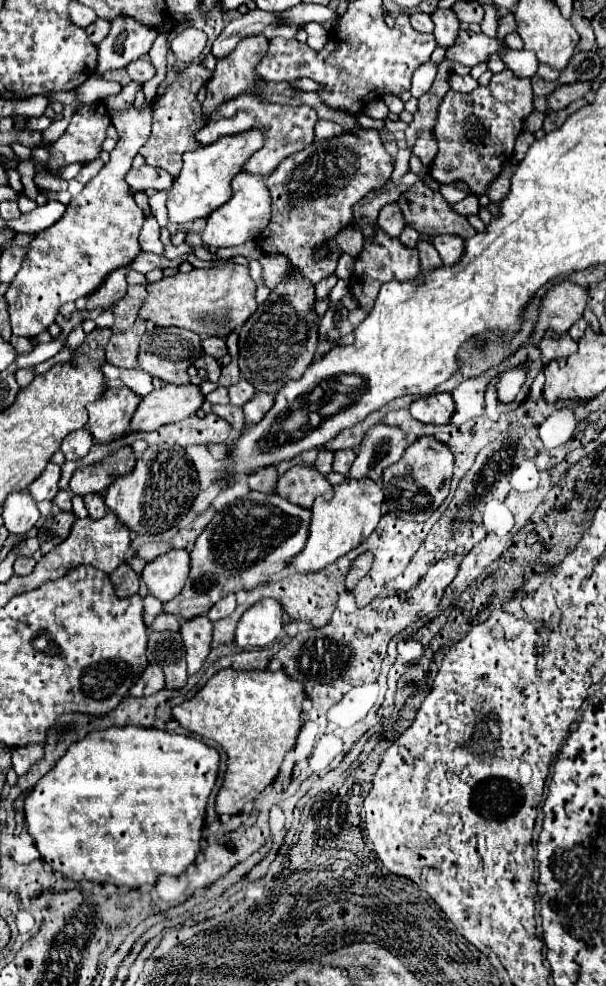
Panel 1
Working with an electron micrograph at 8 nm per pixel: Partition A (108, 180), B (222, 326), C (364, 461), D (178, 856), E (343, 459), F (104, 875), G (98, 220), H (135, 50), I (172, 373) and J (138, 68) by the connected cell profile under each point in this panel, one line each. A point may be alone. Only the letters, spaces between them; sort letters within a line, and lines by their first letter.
A G
B
C
D F
E
H
I
J

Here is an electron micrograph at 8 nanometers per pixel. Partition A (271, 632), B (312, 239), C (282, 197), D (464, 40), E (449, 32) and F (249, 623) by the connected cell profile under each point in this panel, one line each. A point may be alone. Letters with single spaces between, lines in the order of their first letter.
A F
B C
D
E

